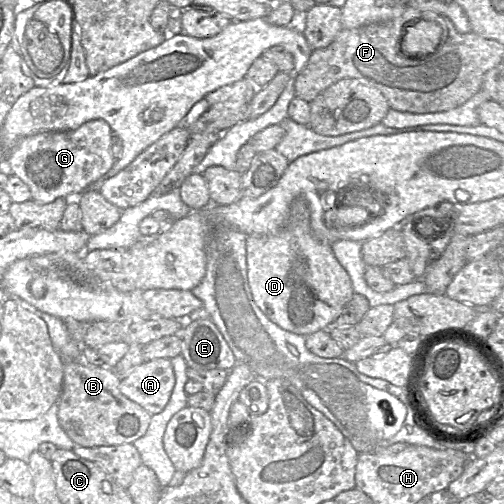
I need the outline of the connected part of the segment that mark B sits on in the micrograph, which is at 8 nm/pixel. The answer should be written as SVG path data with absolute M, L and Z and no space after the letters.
M83 360L65 361L62 392L58 400L58 419L77 446L133 444L146 433L152 415L121 393L120 380L121 377L114 369L104 365L90 365Z

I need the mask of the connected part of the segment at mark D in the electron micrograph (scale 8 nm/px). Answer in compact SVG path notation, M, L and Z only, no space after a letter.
M298 198L292 203L287 223L278 233L254 234L247 237L246 259L249 287L255 303L272 322L280 326L282 329L292 333L308 336L319 330L328 330L332 325L334 325L335 320L341 313L342 309L350 301L354 294L349 275L334 256L332 246L328 243L318 240L313 235L310 227L310 212L308 204L303 198Z

